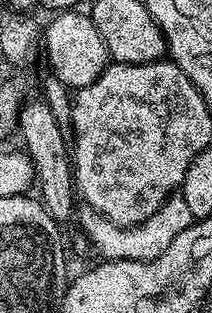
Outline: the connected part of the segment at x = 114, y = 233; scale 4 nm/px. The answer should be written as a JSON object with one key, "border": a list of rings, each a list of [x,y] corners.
{"border":[[[179,192],[170,194],[165,204],[161,204],[161,208],[153,212],[153,216],[149,216],[144,222],[138,222],[135,226],[113,224],[108,218],[90,208],[80,209],[77,214],[80,228],[87,233],[88,240],[95,245],[96,252],[103,254],[99,256],[107,260],[117,258],[147,262],[150,258],[159,258],[161,252],[165,252],[165,248],[169,248],[169,244],[173,244],[173,240],[177,240],[177,236],[181,236],[181,232],[185,232],[185,228],[189,228],[194,221],[196,221],[195,217],[189,212],[189,207]]]}

